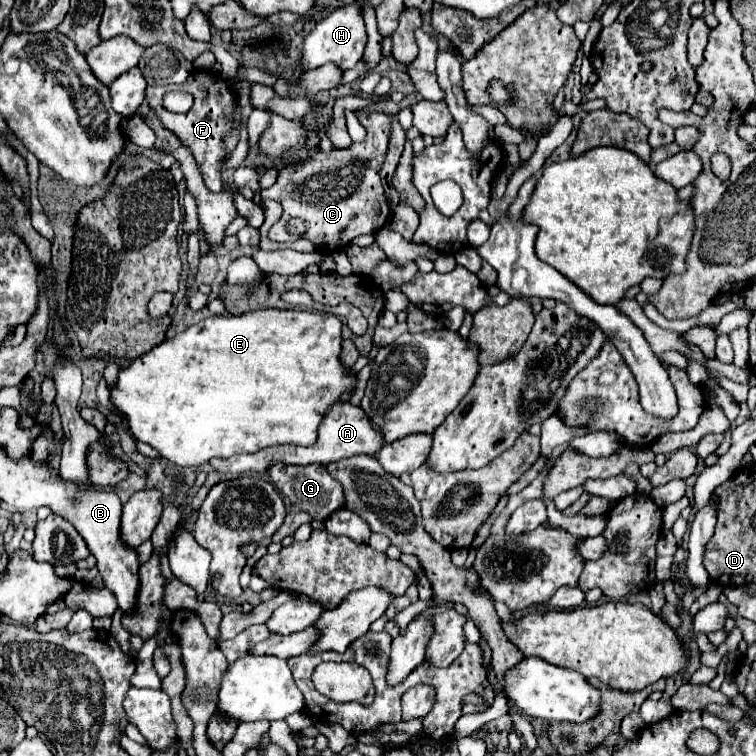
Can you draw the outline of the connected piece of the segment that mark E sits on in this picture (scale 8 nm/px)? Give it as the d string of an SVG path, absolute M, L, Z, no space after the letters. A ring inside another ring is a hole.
M275 308L251 310L251 312L243 312L241 316L207 316L199 324L189 326L185 332L167 338L163 344L135 358L129 366L123 366L119 370L117 382L109 390L109 400L113 404L113 410L127 422L127 428L131 430L137 442L149 444L163 458L167 458L177 466L201 466L211 458L229 458L233 454L245 454L245 452L253 454L267 446L279 446L279 444L307 446L315 442L317 428L323 420L323 412L327 410L327 406L339 402L339 396L357 382L357 376L349 374L347 368L343 368L343 364L339 362L339 354L341 354L341 322L335 316L321 316L305 310L275 310Z

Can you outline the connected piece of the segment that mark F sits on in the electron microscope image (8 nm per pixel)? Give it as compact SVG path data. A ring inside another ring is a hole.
M193 68L189 78L183 84L177 84L171 88L147 88L145 90L145 98L149 102L149 108L161 120L161 124L167 130L171 130L179 138L181 144L185 144L189 148L189 152L193 154L193 158L199 166L199 172L203 176L205 186L211 192L221 192L221 168L223 168L223 160L225 160L223 140L233 126L233 102L235 102L235 94L233 94L231 84L223 76L217 76L217 74L219 72L215 72L215 70ZM169 90L185 90L185 92L191 92L195 96L195 102L187 114L171 114L171 112L163 110L161 100L163 100L163 94Z

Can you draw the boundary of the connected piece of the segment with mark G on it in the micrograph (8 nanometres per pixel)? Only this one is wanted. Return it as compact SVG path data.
M275 464L275 468L271 468L269 476L271 476L273 484L291 500L291 504L295 504L303 512L309 512L313 516L313 520L323 522L335 510L345 506L345 494L343 494L341 484L335 478L331 478L329 472L319 464L309 464L305 468Z

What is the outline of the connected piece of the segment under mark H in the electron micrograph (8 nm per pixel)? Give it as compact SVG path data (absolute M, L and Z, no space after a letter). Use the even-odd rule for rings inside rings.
M357 6L337 8L327 18L323 18L305 38L301 48L301 70L307 72L329 62L333 62L339 70L349 70L361 60L365 44L367 44L367 32L359 8Z

